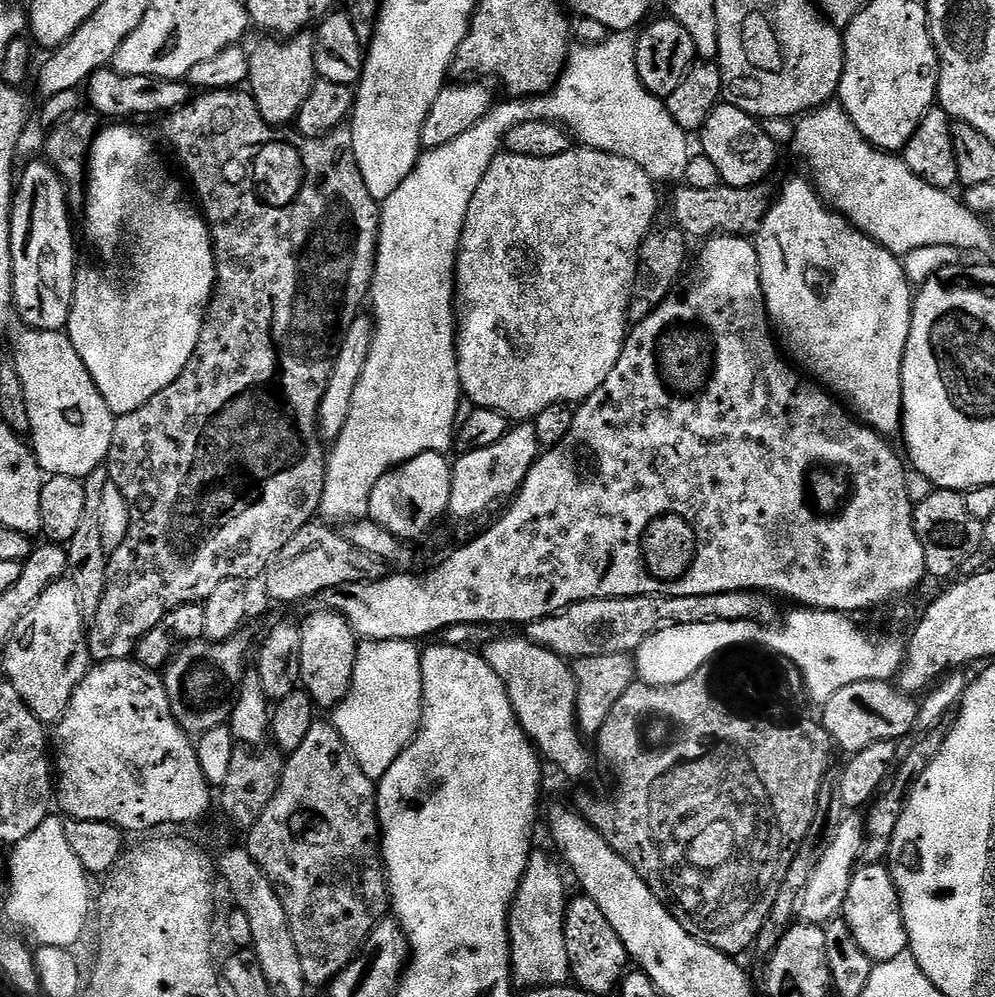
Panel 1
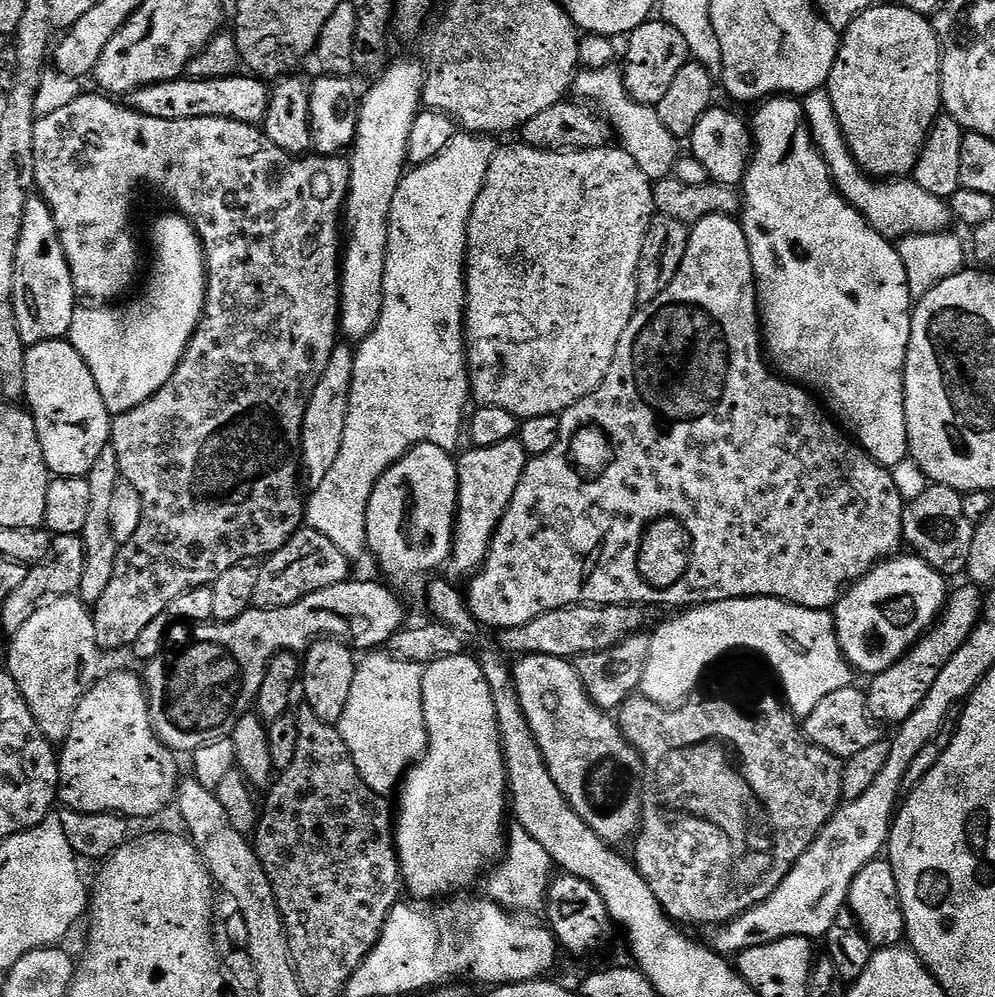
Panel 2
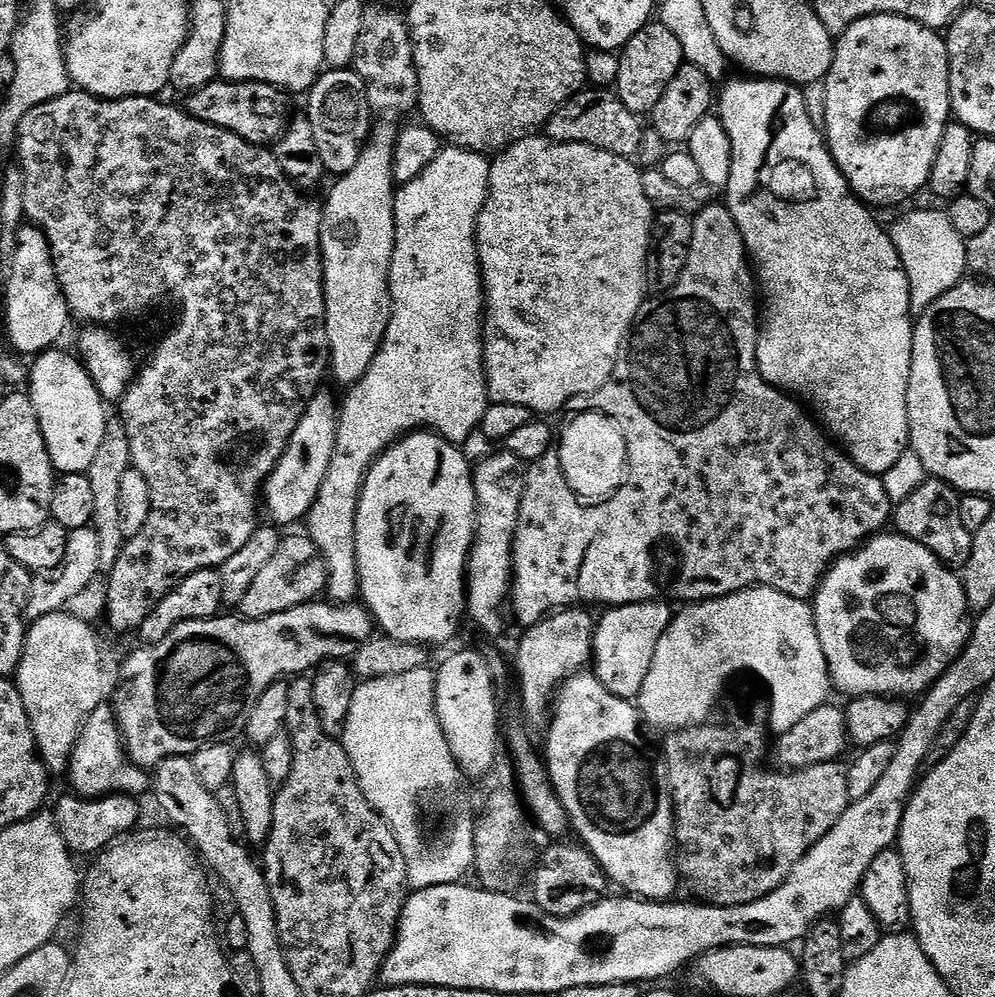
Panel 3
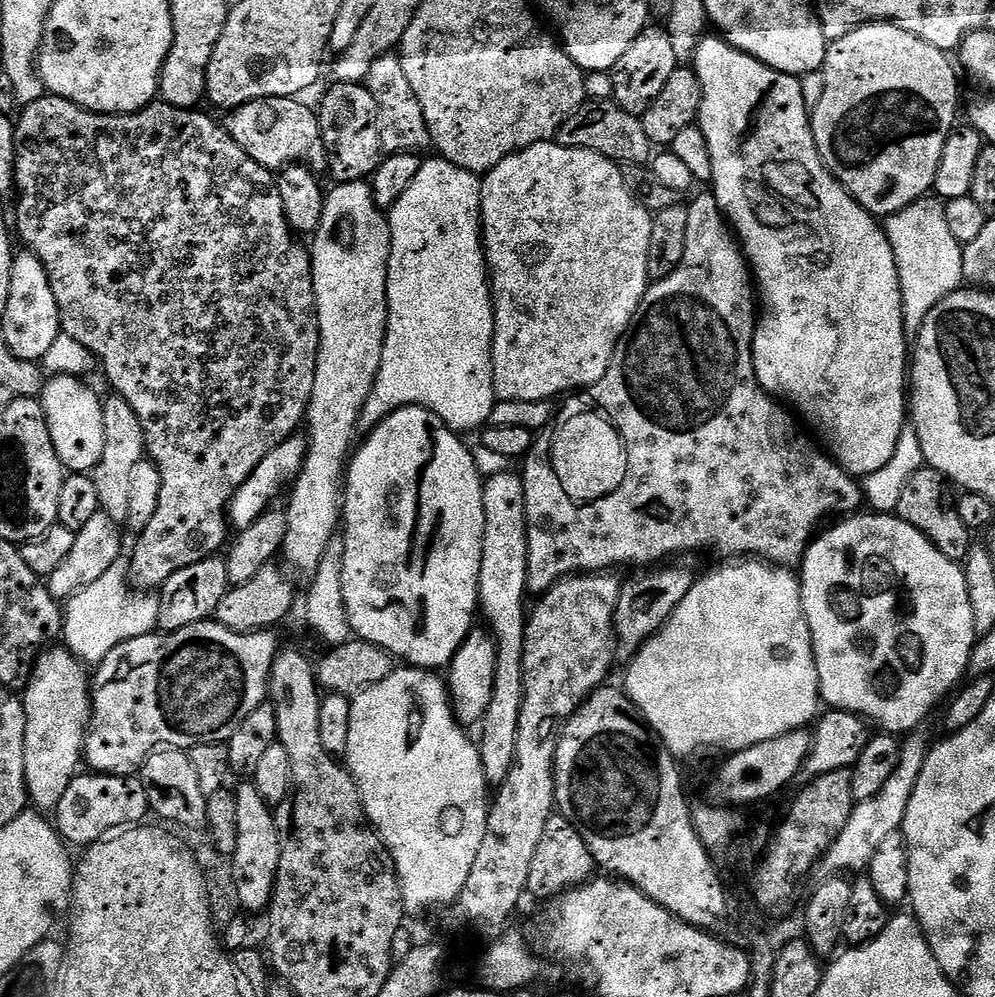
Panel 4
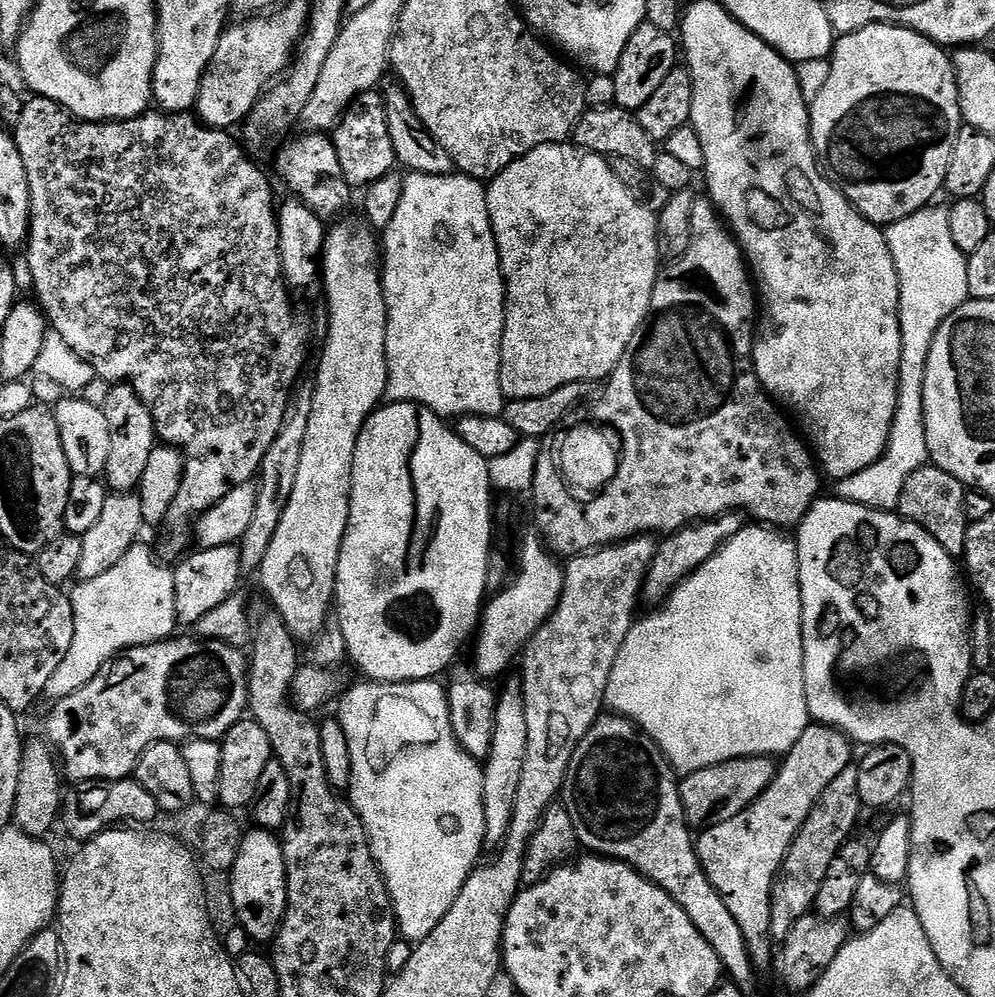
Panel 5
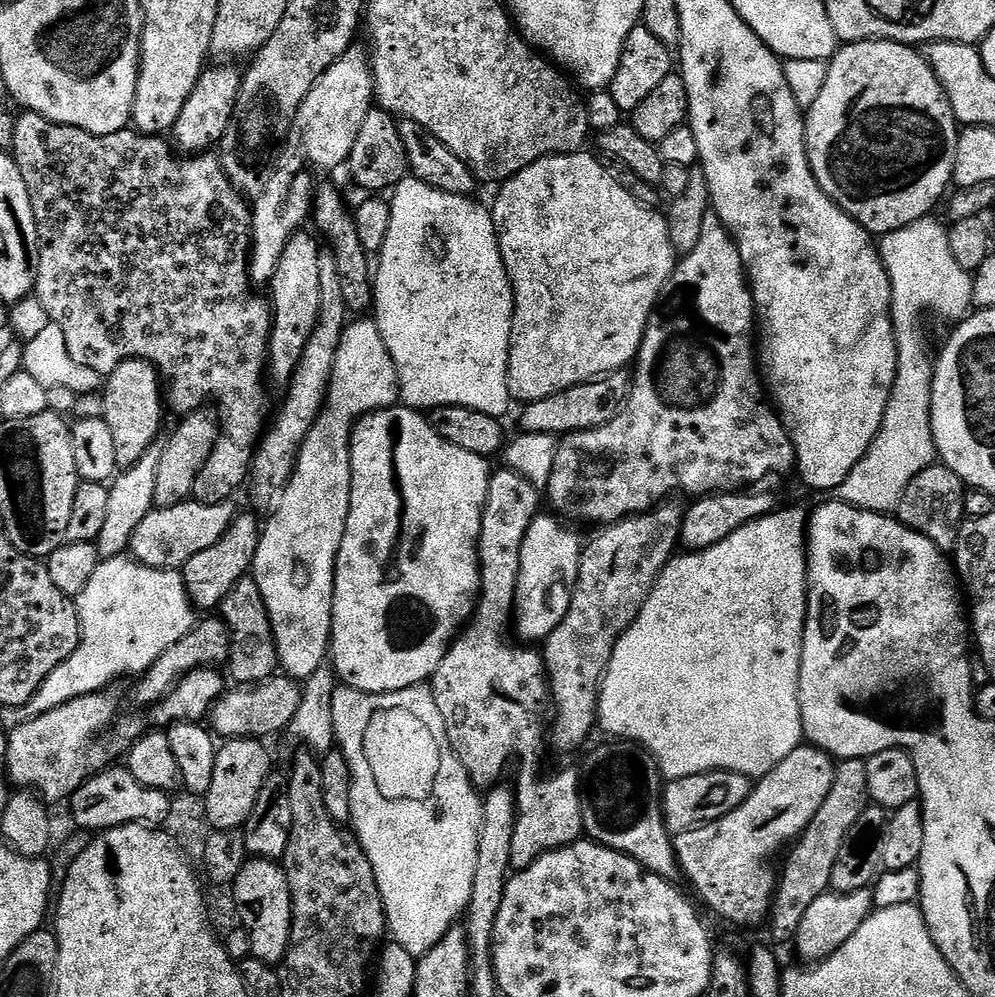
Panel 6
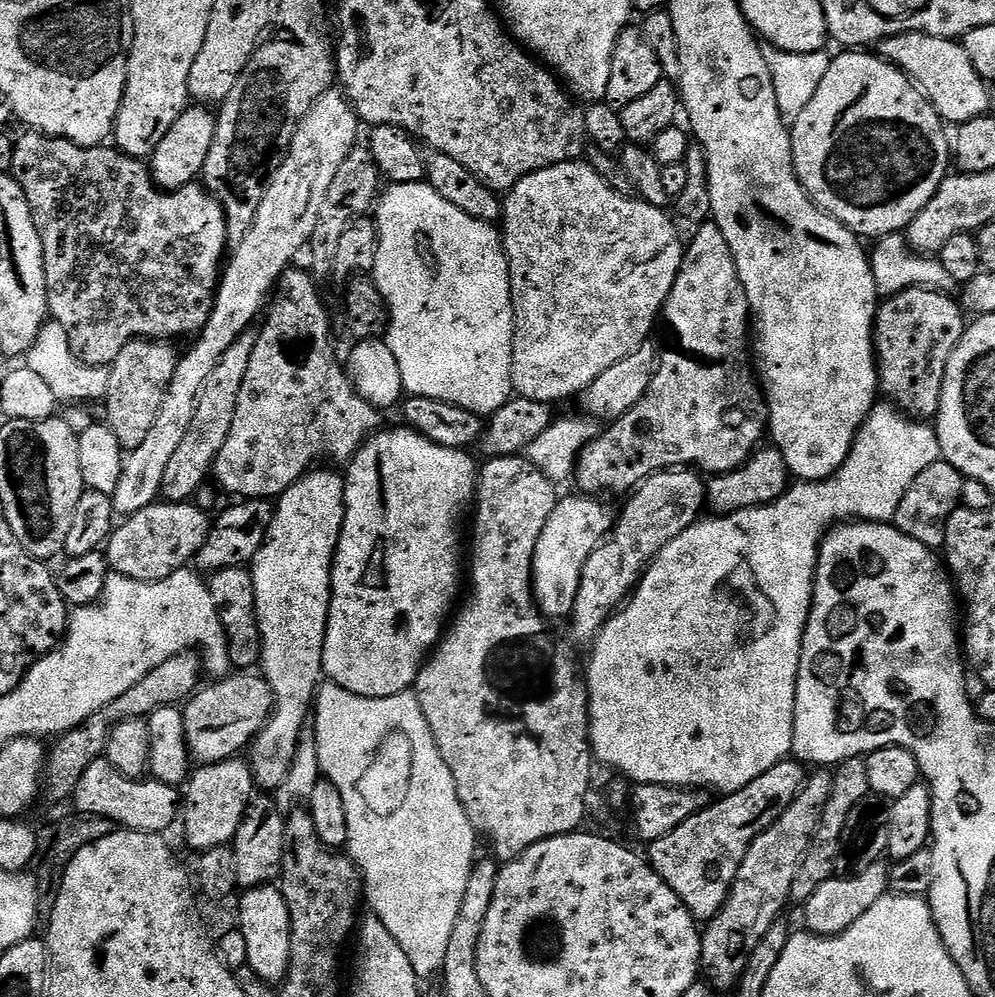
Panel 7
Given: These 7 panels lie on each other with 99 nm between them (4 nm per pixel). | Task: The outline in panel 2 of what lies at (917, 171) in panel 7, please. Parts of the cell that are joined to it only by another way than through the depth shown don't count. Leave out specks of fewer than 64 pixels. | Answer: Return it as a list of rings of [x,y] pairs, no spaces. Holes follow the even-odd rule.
[[[890,2],[886,6],[878,6],[860,13],[860,16],[842,33],[840,49],[836,55],[834,66],[830,70],[830,78],[826,85],[826,91],[830,102],[834,106],[834,114],[840,123],[840,129],[844,140],[851,150],[852,156],[869,176],[877,178],[908,178],[916,169],[916,163],[920,160],[920,151],[924,148],[926,138],[932,129],[932,123],[941,115],[942,105],[940,102],[940,40],[936,37],[936,31],[932,29],[929,17],[918,14],[909,8],[903,8],[899,2]]]

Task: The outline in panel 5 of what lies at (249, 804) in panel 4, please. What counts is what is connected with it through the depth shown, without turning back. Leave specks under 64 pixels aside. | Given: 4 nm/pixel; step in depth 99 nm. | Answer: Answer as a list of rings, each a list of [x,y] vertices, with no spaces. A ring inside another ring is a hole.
[[[253,827],[245,831],[242,846],[238,846],[238,858],[234,858],[234,866],[230,873],[228,888],[232,891],[232,908],[236,911],[235,923],[246,930],[249,941],[267,945],[276,939],[276,932],[282,926],[286,914],[286,862],[284,861],[284,845],[275,831],[267,828]]]

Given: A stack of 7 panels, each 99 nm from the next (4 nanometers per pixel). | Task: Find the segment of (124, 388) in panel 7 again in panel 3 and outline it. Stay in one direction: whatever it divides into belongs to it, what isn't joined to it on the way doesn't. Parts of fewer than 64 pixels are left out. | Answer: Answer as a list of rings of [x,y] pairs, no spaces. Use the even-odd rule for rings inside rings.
[[[119,422],[109,423],[106,430],[106,438],[94,462],[90,462],[86,475],[90,478],[90,490],[94,490],[94,518],[90,527],[95,530],[98,538],[98,554],[100,555],[100,567],[111,570],[114,562],[118,562],[118,554],[124,549],[124,523],[122,522],[122,474],[126,474],[132,468],[130,458],[130,444],[126,438],[126,430]]]

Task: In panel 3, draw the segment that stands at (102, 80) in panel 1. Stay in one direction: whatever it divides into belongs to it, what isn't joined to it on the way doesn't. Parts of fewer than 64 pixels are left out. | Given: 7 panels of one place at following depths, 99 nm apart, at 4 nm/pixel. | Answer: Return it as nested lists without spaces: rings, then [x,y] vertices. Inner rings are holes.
[[[217,78],[202,86],[197,92],[187,93],[186,110],[194,118],[222,130],[230,130],[251,144],[275,145],[288,127],[290,111],[289,97],[283,91],[269,84],[233,84],[229,80]]]

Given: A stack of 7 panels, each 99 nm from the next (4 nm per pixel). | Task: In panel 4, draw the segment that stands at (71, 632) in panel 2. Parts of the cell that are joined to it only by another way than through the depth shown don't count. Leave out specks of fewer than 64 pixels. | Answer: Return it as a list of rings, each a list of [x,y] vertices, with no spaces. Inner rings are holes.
[[[49,647],[36,661],[28,686],[23,689],[22,699],[26,710],[24,753],[28,798],[35,811],[52,814],[66,795],[66,786],[70,786],[82,768],[84,740],[88,737],[88,722],[92,719],[89,669],[67,647]]]

